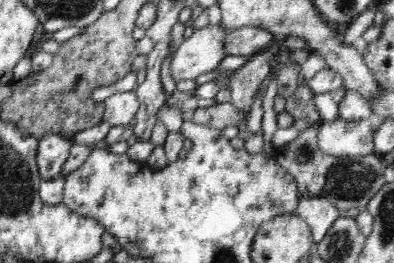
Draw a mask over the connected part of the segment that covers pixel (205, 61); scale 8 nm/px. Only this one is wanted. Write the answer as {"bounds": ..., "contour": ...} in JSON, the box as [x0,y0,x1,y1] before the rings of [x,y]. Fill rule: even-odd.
{"bounds":[171,22,227,83],"contour":[[[221,22],[218,24],[208,24],[207,26],[195,29],[193,34],[184,39],[177,52],[171,60],[171,78],[177,83],[182,80],[196,80],[198,76],[213,72],[219,63],[226,58],[224,38],[227,28]]]}

